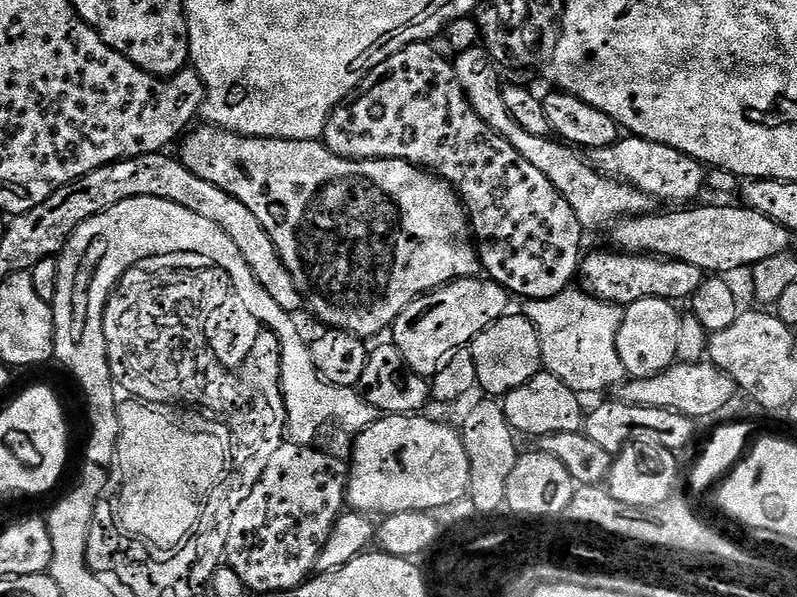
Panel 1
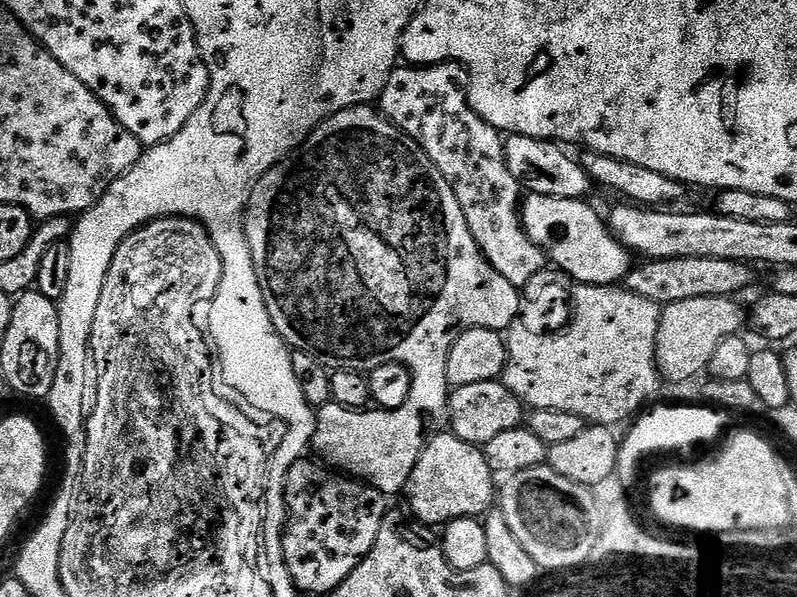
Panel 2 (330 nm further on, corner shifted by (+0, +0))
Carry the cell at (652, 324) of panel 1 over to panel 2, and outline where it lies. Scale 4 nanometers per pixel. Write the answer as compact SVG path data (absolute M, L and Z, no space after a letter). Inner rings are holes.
M715 296L714 298L686 298L686 302L674 302L663 305L658 326L658 338L656 339L656 370L665 381L672 384L684 384L692 380L701 371L707 369L710 358L714 358L714 350L718 350L718 342L737 335L740 327L745 327L746 312L736 305L735 299L727 296Z

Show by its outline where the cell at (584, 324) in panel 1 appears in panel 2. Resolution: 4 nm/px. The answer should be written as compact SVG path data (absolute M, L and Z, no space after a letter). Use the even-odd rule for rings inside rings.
M579 285L572 293L572 317L563 331L536 331L524 322L517 322L513 324L511 328L507 329L506 343L508 346L508 361L504 367L502 377L504 385L507 386L513 394L519 397L529 409L566 410L567 412L578 414L589 425L603 424L605 426L616 426L619 420L624 420L627 416L633 415L632 417L635 417L637 413L645 407L643 404L655 394L656 387L662 384L662 377L656 370L656 339L658 338L661 311L661 305L650 302L650 298L642 298L638 294L629 292L628 289L623 286Z

